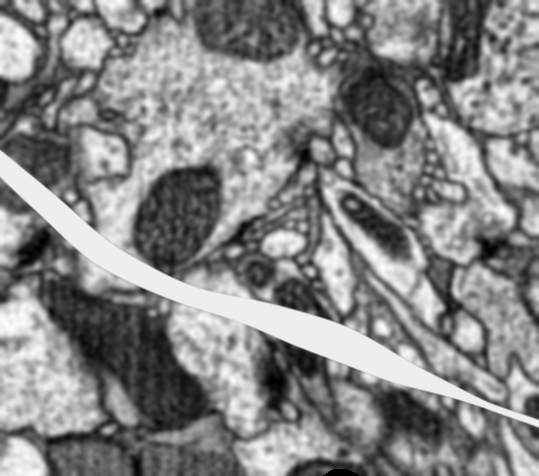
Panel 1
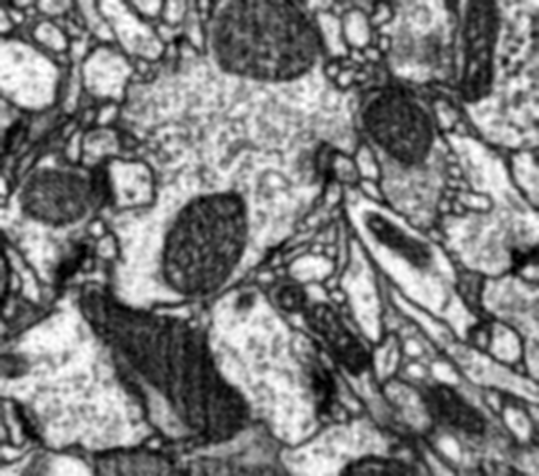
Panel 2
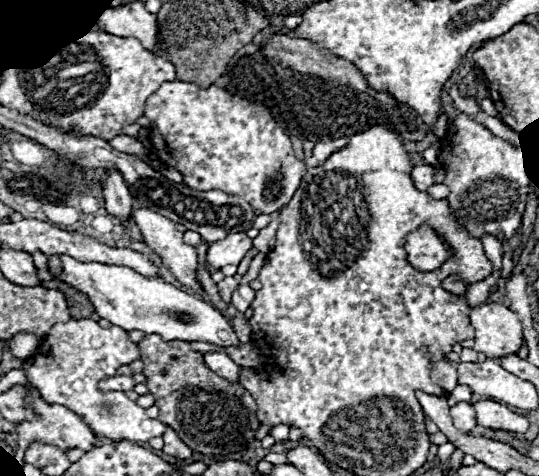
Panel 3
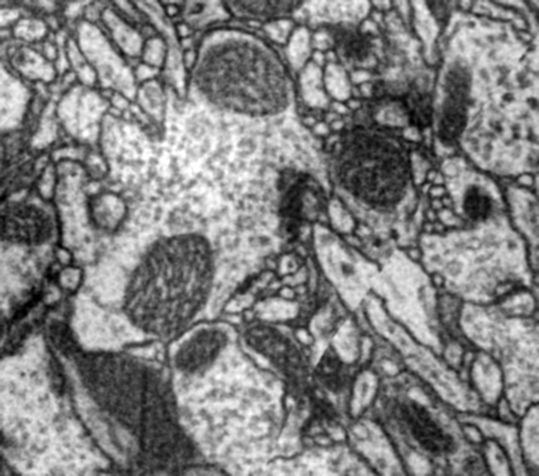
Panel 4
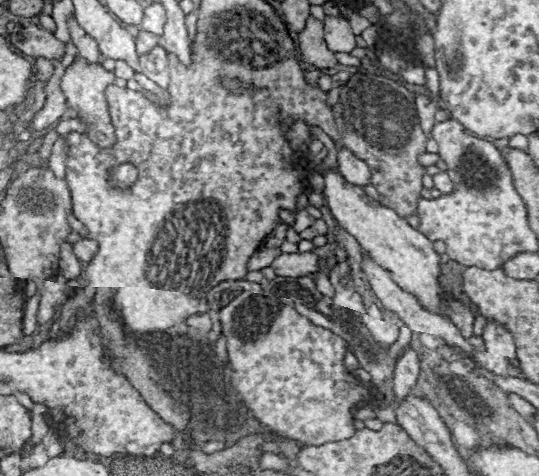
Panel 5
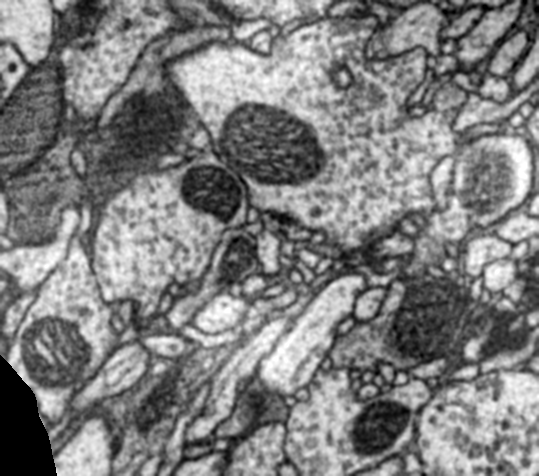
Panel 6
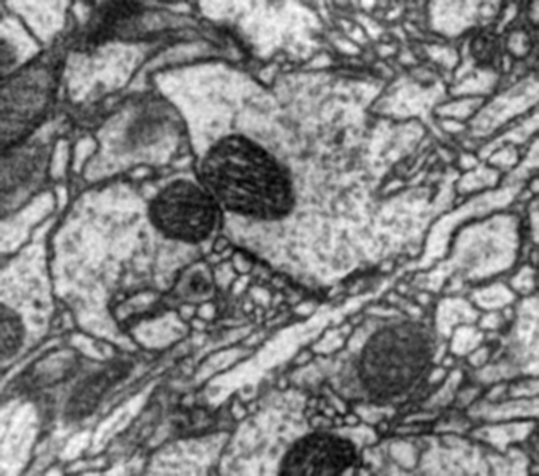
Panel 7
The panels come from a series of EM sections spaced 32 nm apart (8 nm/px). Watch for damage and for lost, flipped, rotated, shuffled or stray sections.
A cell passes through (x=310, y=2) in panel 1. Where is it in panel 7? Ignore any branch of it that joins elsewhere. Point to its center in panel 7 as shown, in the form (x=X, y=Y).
(x=448, y=311)

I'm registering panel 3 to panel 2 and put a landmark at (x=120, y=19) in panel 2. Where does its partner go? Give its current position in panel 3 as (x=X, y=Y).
(x=509, y=387)

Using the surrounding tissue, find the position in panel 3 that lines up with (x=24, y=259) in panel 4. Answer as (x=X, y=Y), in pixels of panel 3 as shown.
(x=474, y=171)

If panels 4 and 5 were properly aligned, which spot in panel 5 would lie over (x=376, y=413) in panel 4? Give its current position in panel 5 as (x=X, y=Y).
(x=420, y=389)

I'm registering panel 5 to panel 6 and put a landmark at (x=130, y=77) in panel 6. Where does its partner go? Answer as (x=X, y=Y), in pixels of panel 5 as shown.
(x=135, y=386)

